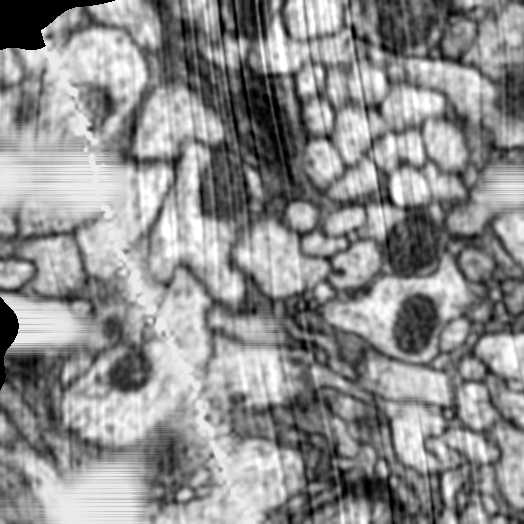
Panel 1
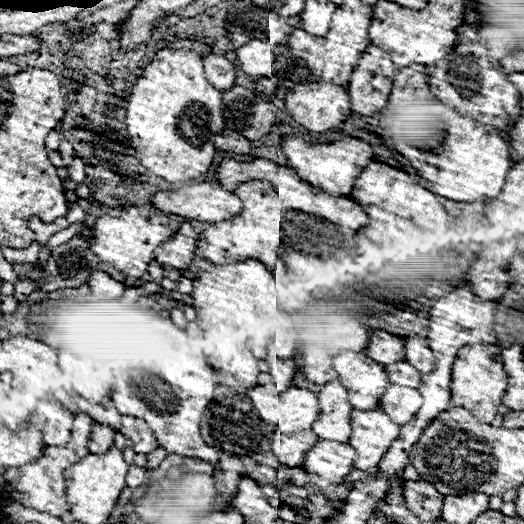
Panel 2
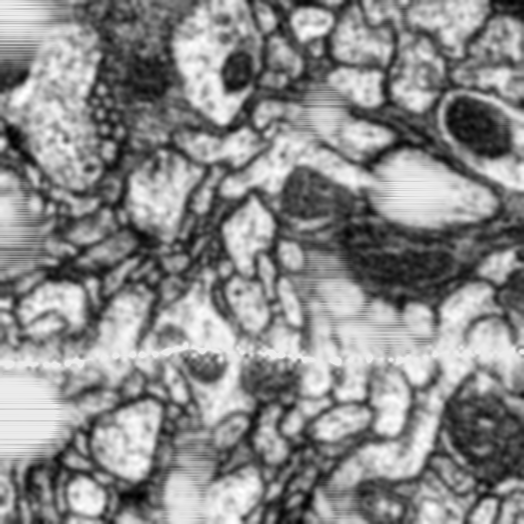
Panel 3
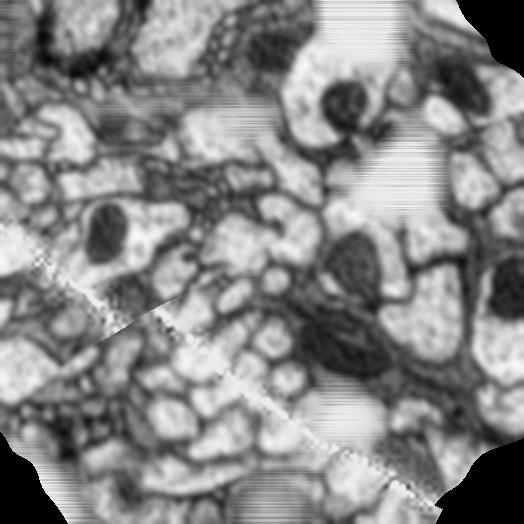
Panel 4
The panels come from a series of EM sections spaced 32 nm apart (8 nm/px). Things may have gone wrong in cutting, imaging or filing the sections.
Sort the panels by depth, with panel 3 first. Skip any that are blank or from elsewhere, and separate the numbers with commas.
3, 1, 4, 2

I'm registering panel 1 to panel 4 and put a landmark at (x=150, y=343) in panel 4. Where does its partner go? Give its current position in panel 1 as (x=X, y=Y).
(x=443, y=214)

